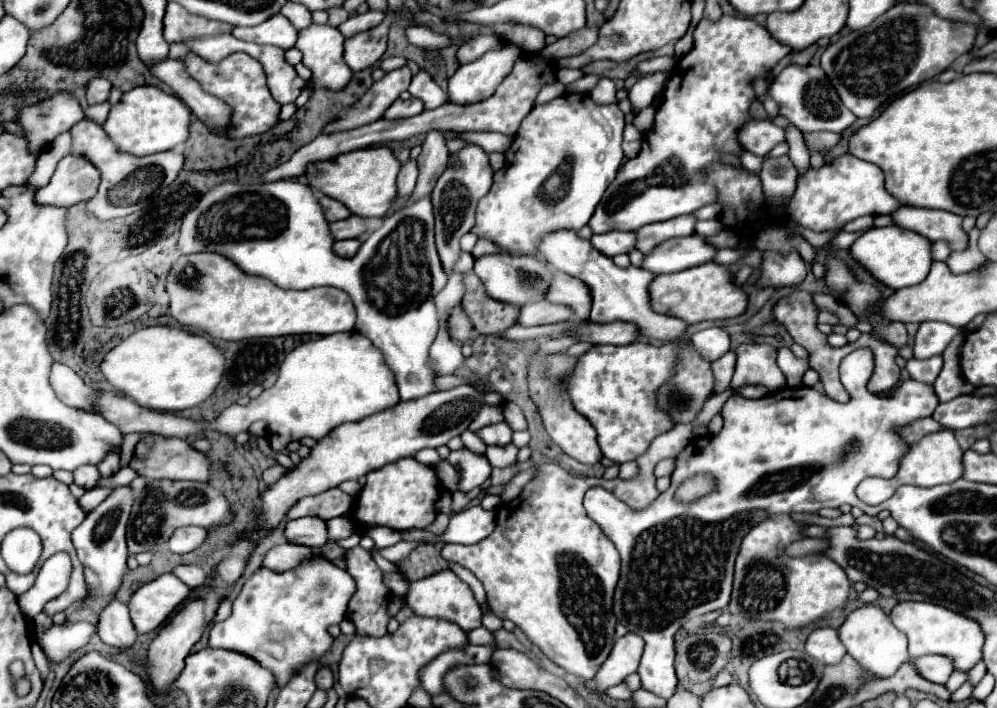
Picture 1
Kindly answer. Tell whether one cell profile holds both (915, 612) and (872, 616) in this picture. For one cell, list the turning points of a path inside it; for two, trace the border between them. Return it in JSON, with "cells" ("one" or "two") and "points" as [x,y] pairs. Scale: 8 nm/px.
{"cells":"two","points":[[888,612],[893,625],[907,636],[908,654],[911,661]]}

